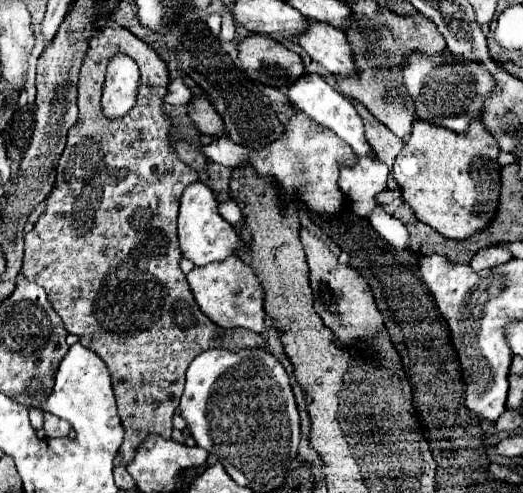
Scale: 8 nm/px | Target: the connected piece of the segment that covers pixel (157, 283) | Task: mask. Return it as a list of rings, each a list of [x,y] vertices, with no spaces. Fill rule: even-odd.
[[[99,23],[95,35],[87,43],[89,43],[89,47],[85,51],[85,59],[83,59],[83,65],[81,65],[81,81],[79,81],[79,119],[69,129],[67,145],[65,145],[65,151],[61,153],[61,159],[59,159],[59,165],[57,165],[57,181],[55,181],[53,191],[47,197],[45,211],[41,213],[41,217],[35,223],[33,231],[25,235],[23,275],[29,281],[35,281],[41,287],[45,287],[45,291],[49,295],[49,301],[55,307],[55,311],[59,313],[59,317],[63,319],[67,331],[79,335],[81,343],[87,349],[95,351],[105,361],[105,365],[109,367],[109,373],[113,377],[113,389],[115,389],[115,397],[117,397],[119,417],[121,417],[121,423],[125,427],[125,439],[123,439],[121,449],[119,449],[119,453],[121,453],[121,465],[127,465],[135,457],[135,451],[139,449],[139,445],[149,435],[161,435],[165,439],[171,439],[171,431],[173,431],[171,417],[173,417],[175,409],[179,407],[179,399],[181,399],[183,385],[185,385],[185,371],[187,371],[189,363],[199,353],[203,353],[207,349],[227,349],[227,351],[241,351],[241,349],[251,349],[251,347],[265,349],[267,343],[265,343],[265,339],[261,335],[257,335],[253,331],[247,331],[247,329],[221,329],[209,317],[205,317],[201,313],[201,309],[199,309],[193,293],[189,291],[189,285],[187,285],[187,279],[185,279],[183,271],[179,269],[179,261],[181,261],[181,251],[179,251],[179,241],[177,241],[179,197],[181,197],[183,187],[199,181],[199,175],[191,167],[187,167],[185,163],[181,163],[177,159],[177,155],[171,151],[171,141],[169,141],[171,121],[163,115],[163,109],[161,109],[163,107],[163,93],[167,91],[167,85],[169,85],[169,75],[167,75],[167,67],[165,67],[163,59],[147,43],[143,43],[131,31],[127,31],[127,29],[123,29],[123,27],[115,25],[115,23]],[[117,53],[125,53],[127,57],[131,57],[139,65],[141,79],[139,79],[139,91],[137,91],[137,103],[135,103],[135,107],[129,113],[125,113],[123,117],[107,119],[103,115],[103,111],[101,111],[101,93],[103,93],[103,83],[105,83],[105,69],[107,69],[111,57],[115,57]]]

